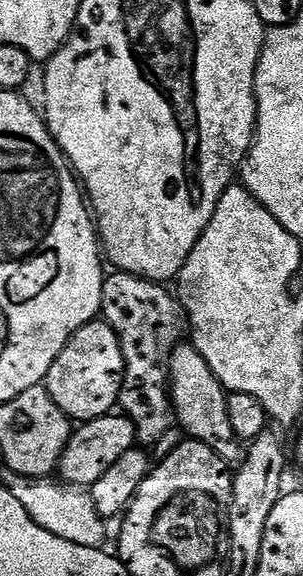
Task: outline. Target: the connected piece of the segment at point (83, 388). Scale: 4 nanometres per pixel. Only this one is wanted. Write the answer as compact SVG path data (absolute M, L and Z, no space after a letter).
M94 320L79 328L79 332L75 332L63 352L59 352L43 385L51 400L55 400L59 408L63 408L69 419L84 424L96 418L104 418L118 405L124 375L125 361L119 336L115 336L113 329L104 320Z

